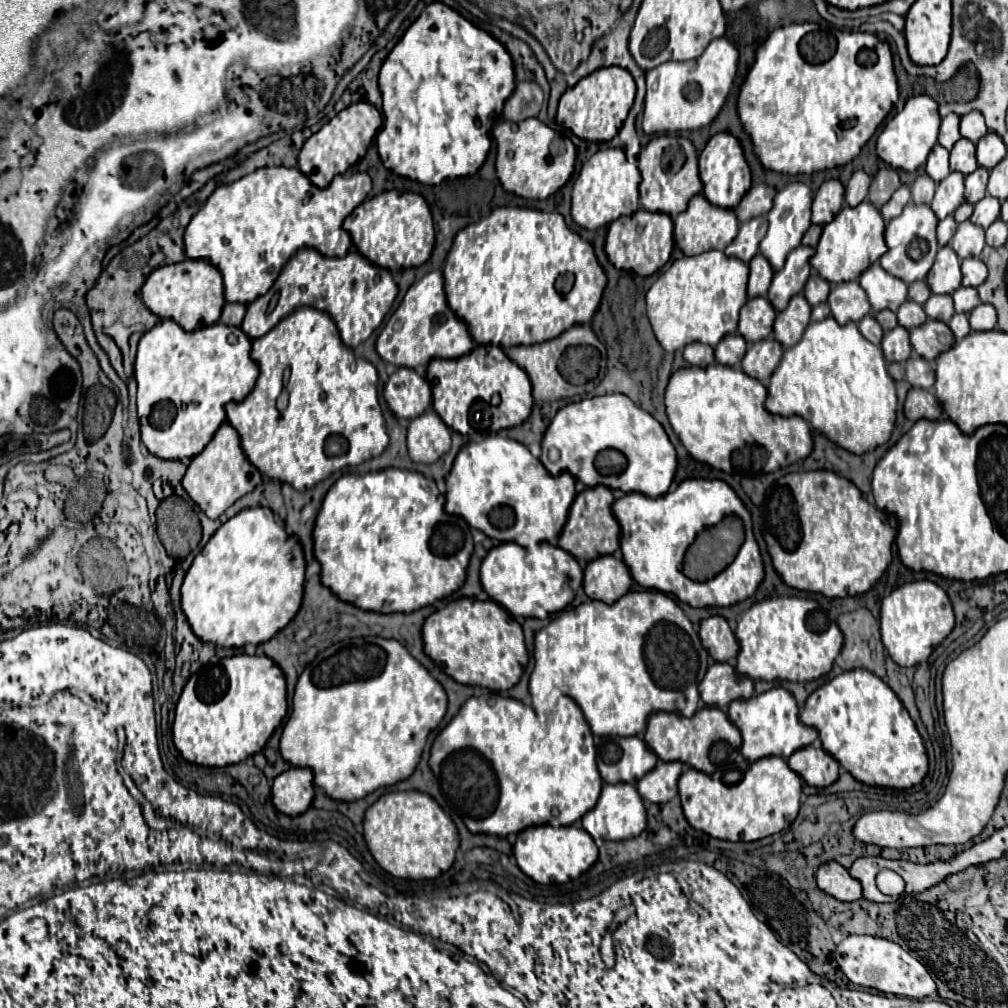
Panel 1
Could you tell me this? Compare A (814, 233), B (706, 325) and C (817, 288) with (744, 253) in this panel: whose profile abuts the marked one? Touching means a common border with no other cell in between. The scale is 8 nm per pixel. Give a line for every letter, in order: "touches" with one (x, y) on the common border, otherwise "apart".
A: apart
B: touches (735, 257)
C: apart

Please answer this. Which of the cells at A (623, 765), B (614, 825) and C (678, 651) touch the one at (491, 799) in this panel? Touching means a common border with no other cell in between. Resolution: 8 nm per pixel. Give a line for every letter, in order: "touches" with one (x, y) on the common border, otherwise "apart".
A: touches (596, 760)
B: touches (595, 803)
C: touches (556, 703)

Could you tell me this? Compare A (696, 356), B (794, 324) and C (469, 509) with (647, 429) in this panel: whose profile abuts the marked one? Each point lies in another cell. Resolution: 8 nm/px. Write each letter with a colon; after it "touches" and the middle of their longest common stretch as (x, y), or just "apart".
A: apart
B: apart
C: touches (557, 473)

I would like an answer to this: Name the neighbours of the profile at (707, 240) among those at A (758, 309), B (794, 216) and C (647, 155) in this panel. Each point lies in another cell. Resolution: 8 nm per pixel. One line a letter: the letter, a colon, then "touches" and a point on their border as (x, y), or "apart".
A: apart
B: apart
C: touches (687, 204)

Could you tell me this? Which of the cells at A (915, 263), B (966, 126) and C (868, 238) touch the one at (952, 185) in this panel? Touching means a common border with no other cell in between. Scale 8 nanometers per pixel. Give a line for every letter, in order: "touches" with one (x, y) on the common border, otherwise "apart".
A: touches (933, 212)
B: apart
C: apart

